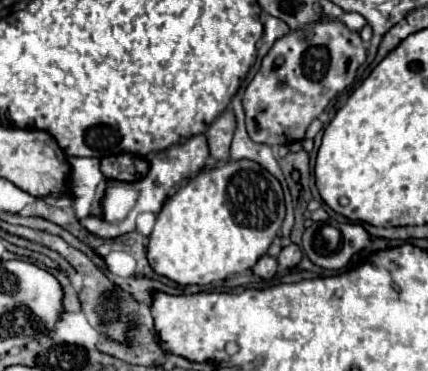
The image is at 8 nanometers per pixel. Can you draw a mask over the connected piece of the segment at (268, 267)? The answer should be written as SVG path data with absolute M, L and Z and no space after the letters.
M265 254L265 256L261 256L259 262L253 266L253 272L255 272L257 276L261 276L261 278L271 278L271 276L277 272L277 260L275 260L273 256Z

